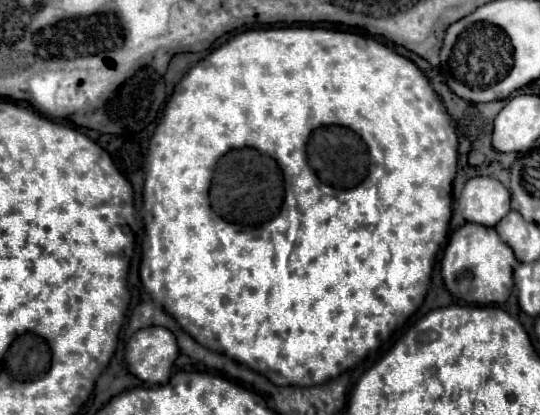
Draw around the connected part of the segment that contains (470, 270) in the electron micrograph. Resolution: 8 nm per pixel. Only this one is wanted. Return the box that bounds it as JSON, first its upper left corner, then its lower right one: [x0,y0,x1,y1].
[442,223,518,305]

